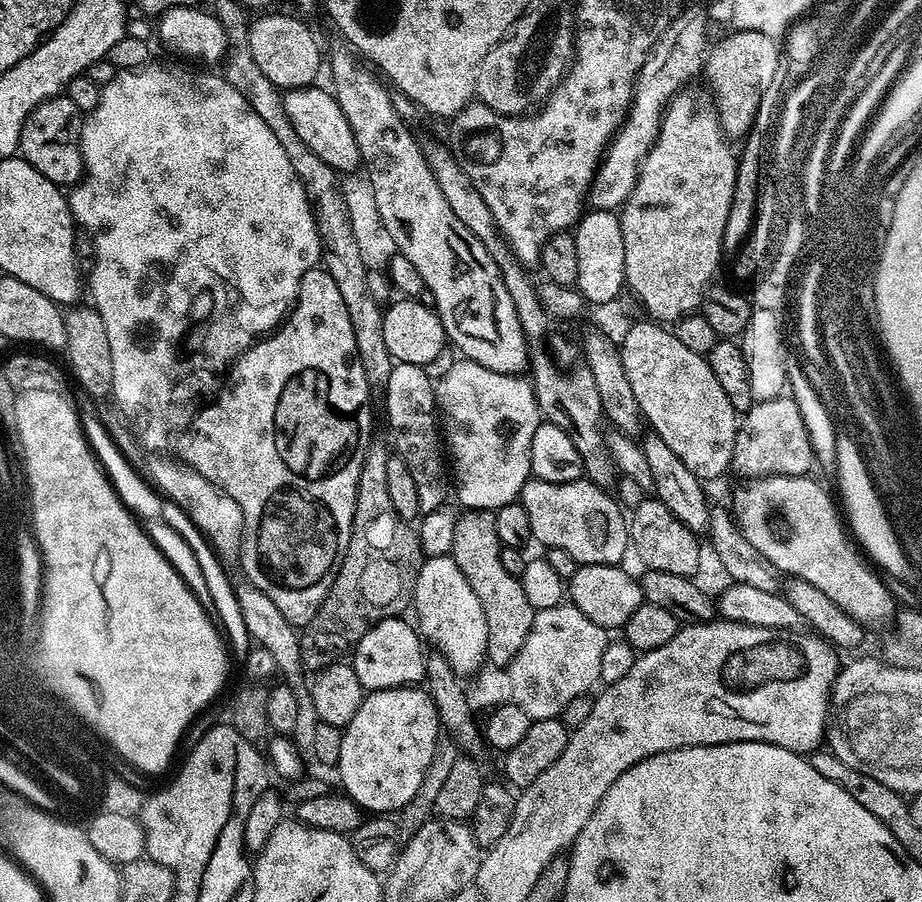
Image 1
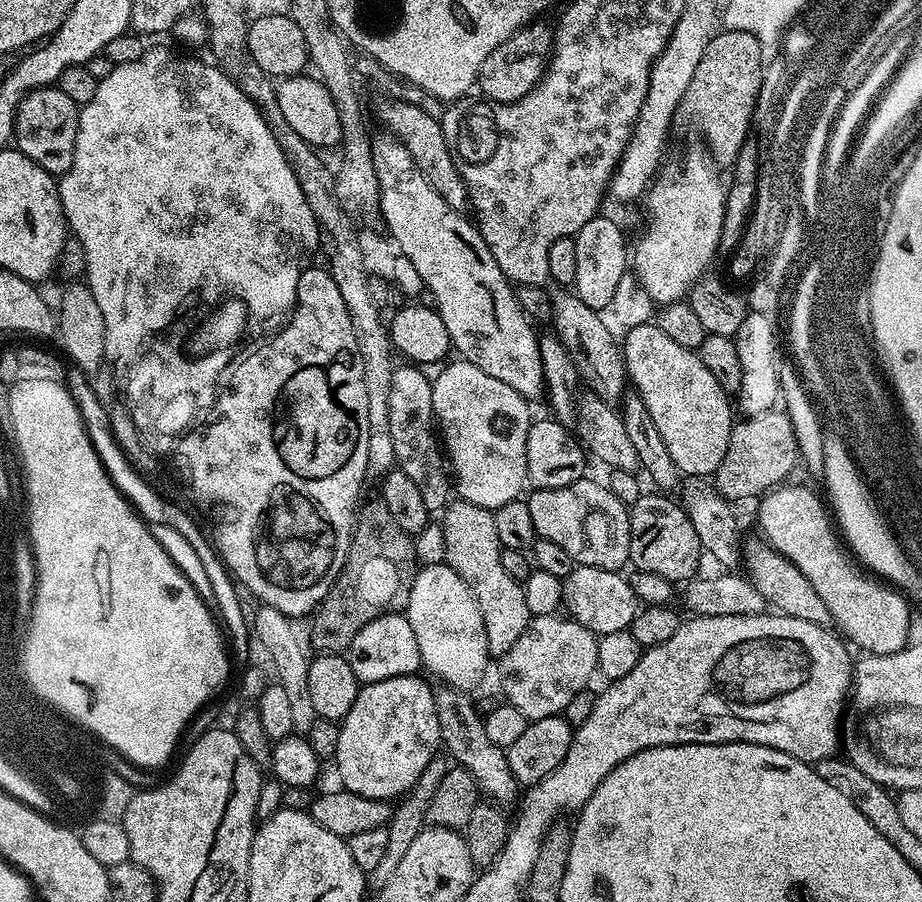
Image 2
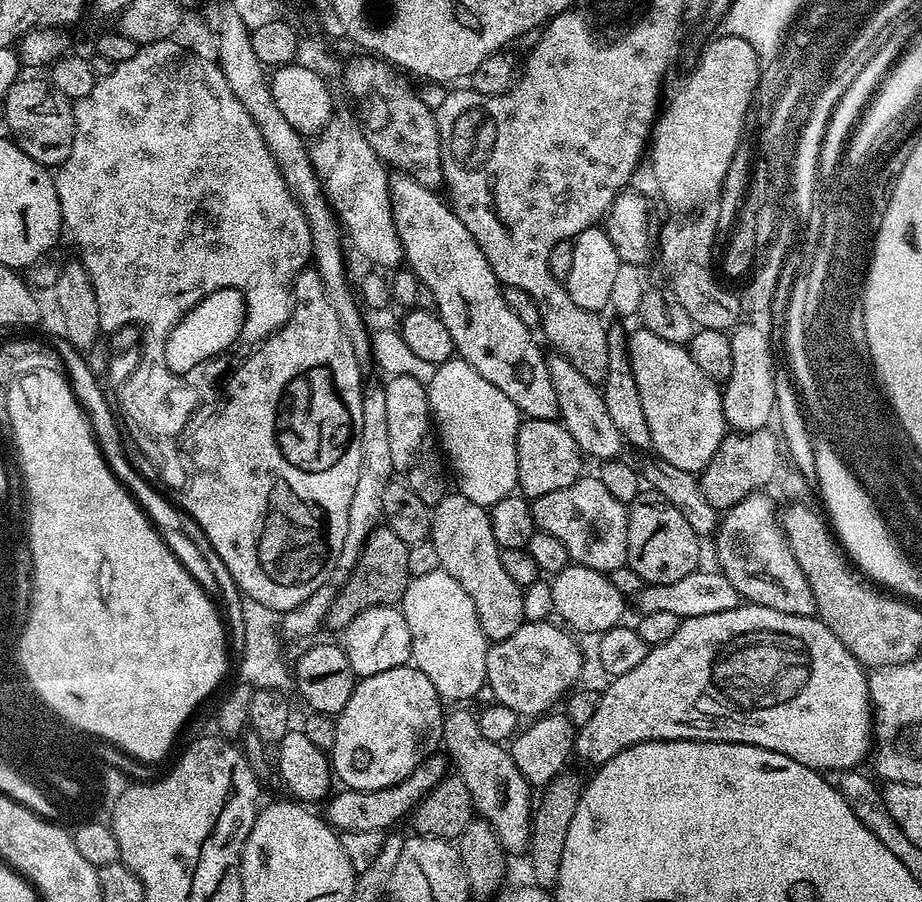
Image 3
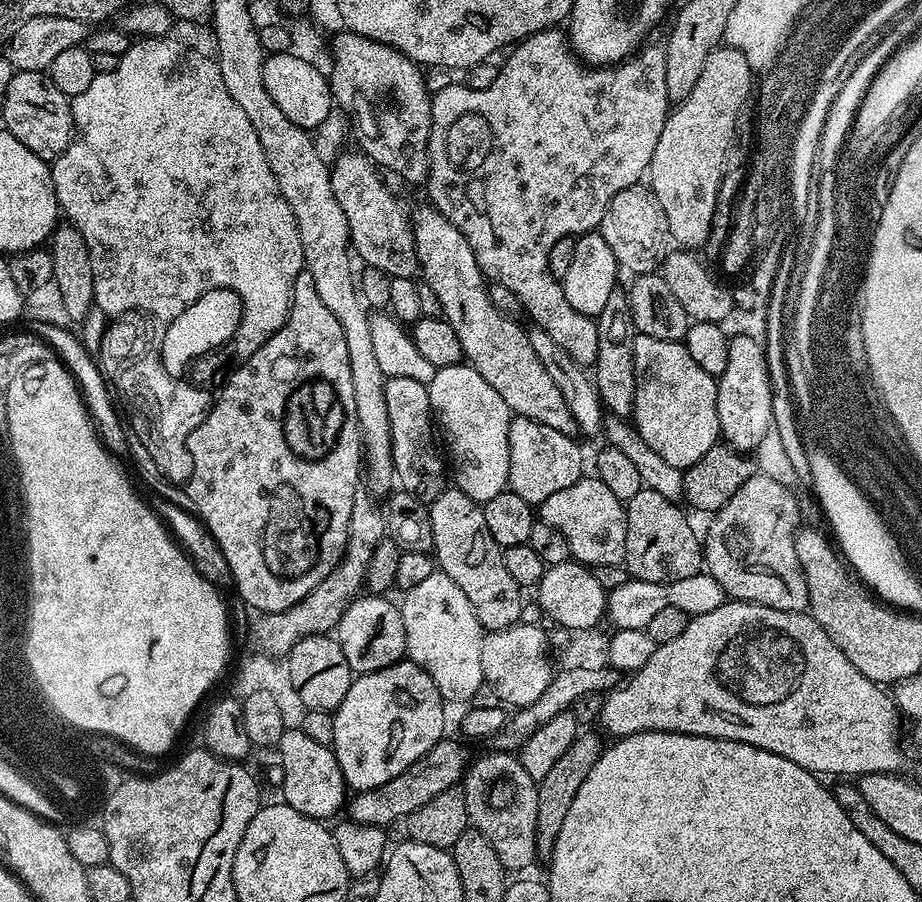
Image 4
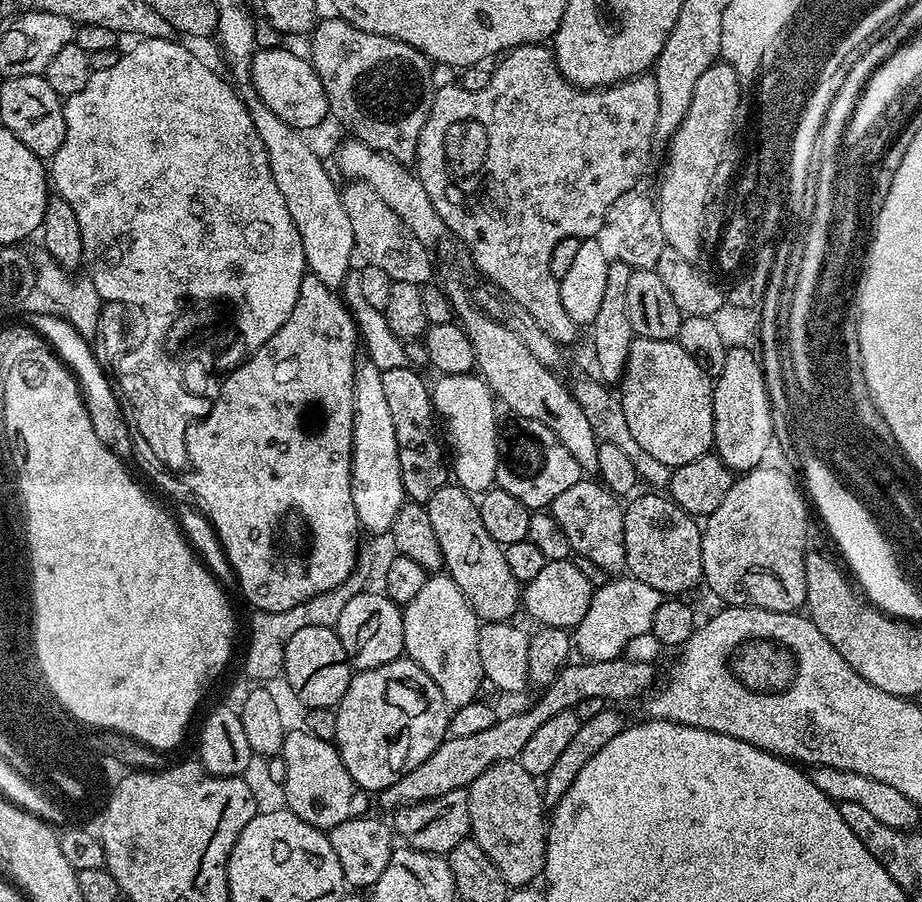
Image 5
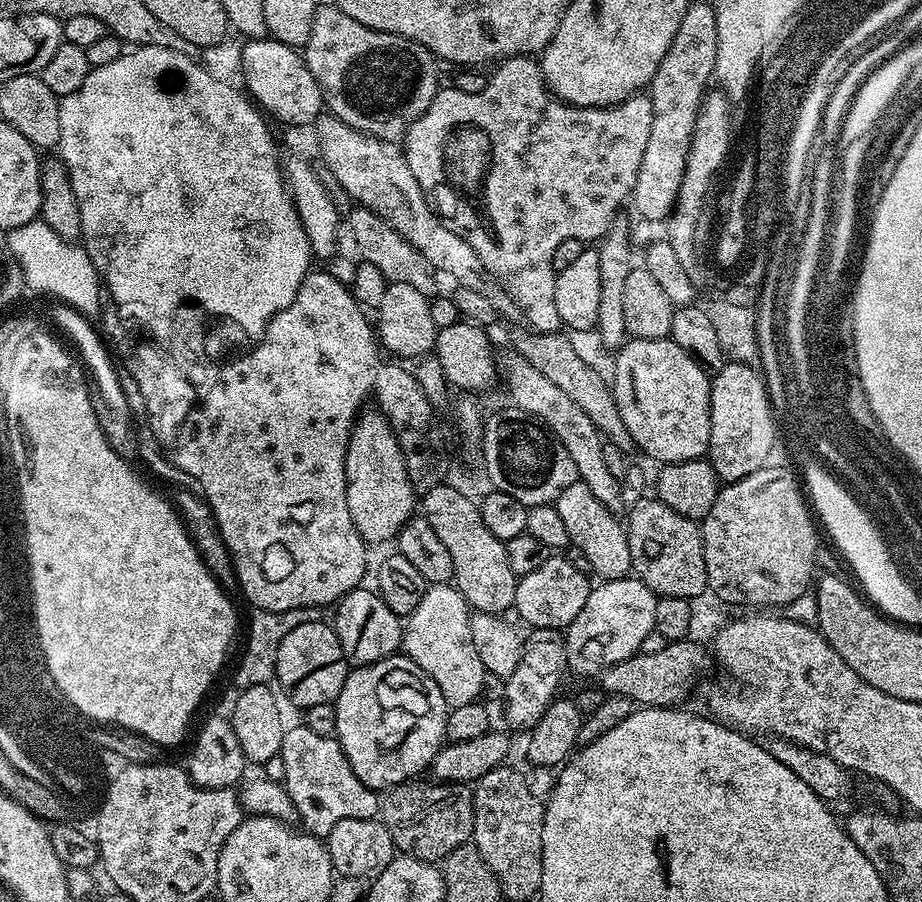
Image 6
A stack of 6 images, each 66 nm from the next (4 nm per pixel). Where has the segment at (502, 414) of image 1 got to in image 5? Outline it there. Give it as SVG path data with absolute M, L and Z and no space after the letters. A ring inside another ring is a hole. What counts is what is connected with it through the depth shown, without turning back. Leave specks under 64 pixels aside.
M472 372L441 375L439 379L436 385L434 383L431 385L430 391L432 407L442 425L442 432L450 449L451 475L465 492L483 494L495 485L500 461L498 424L496 428L498 401L492 395L488 383Z

